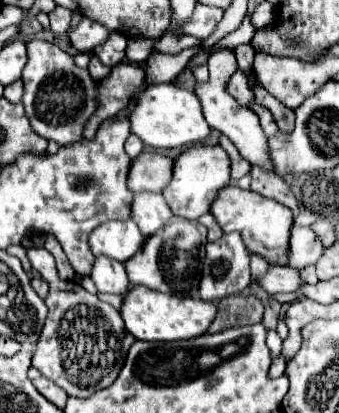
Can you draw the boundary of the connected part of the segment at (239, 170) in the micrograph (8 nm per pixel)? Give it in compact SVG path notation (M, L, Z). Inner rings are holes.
M219 140L219 146L229 154L231 158L231 184L235 184L241 176L245 176L251 170L251 164L241 158L241 154L237 152L237 148L229 142L229 140Z

